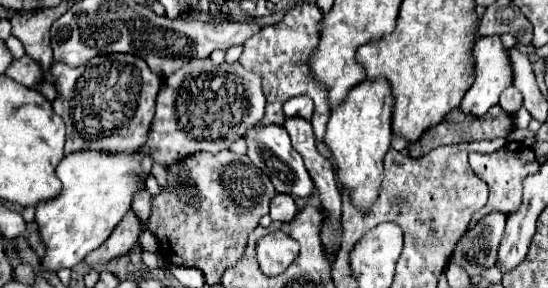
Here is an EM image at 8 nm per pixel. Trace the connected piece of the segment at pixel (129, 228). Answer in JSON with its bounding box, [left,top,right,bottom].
[84,210,140,266]

